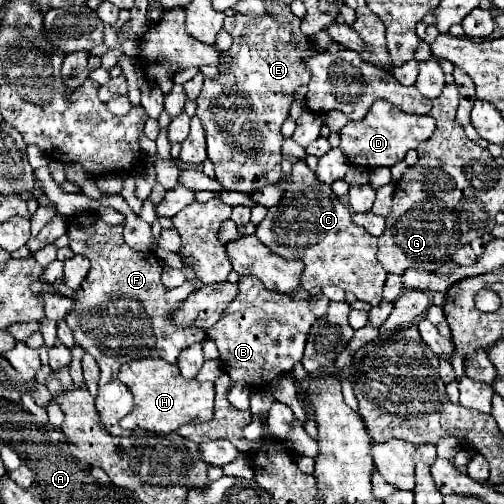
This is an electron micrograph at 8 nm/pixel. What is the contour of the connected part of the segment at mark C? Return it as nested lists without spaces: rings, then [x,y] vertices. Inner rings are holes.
[[[304,158],[296,160],[290,180],[292,184],[288,184],[280,206],[268,208],[266,218],[256,226],[260,242],[282,258],[296,258],[306,264],[302,274],[304,290],[310,292],[312,288],[334,284],[342,290],[350,290],[358,300],[378,306],[388,274],[376,258],[376,238],[352,224],[350,210],[338,200],[330,186],[318,182]]]

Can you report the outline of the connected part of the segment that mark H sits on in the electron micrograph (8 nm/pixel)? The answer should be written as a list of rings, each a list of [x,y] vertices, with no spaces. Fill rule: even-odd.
[[[160,358],[132,360],[122,364],[118,378],[134,394],[134,408],[124,420],[120,420],[122,428],[128,430],[142,428],[150,432],[170,434],[176,432],[182,424],[206,422],[214,416],[214,384],[198,382],[196,378],[192,380],[182,378],[176,364],[168,364]]]

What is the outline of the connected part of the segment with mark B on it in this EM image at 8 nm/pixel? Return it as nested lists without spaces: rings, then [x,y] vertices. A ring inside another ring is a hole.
[[[240,276],[236,298],[216,326],[206,330],[206,336],[216,342],[222,366],[234,382],[264,386],[302,360],[306,336],[314,322],[306,300],[268,292],[256,276]]]

